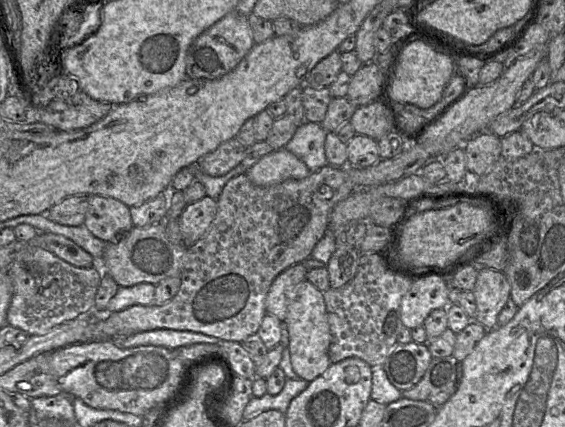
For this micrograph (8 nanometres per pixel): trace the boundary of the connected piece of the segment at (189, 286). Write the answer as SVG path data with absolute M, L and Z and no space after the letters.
M327 165L304 179L287 179L271 186L256 186L245 175L227 182L217 199L217 212L204 236L182 259L181 285L177 294L163 305L134 305L115 313L106 313L96 327L108 337L171 329L217 337L241 343L256 334L266 312L266 298L273 280L290 266L310 258L315 245L324 237L333 207L354 190L346 167Z

